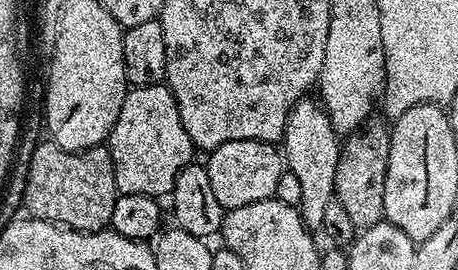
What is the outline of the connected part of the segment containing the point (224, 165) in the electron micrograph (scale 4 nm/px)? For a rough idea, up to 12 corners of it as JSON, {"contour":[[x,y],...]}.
{"contour":[[272,143],[210,151],[209,185],[224,211],[275,197],[285,172]]}

